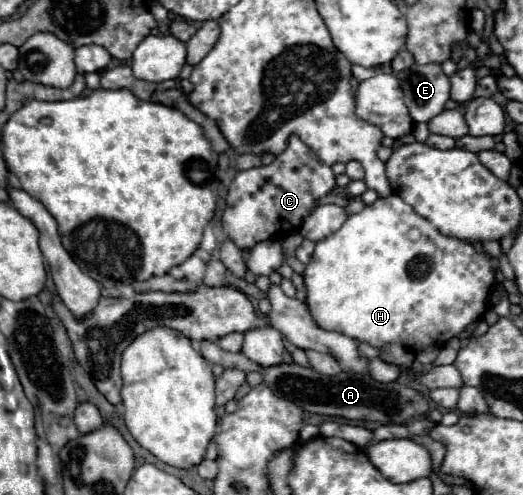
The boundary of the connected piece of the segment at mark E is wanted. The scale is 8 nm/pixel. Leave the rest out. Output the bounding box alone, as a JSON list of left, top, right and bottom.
[399,64,449,122]

